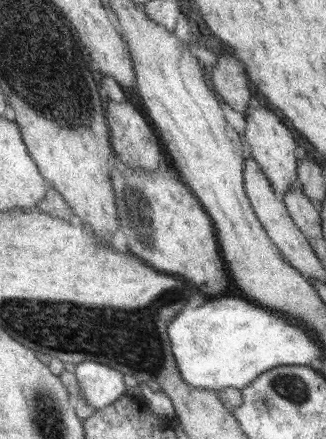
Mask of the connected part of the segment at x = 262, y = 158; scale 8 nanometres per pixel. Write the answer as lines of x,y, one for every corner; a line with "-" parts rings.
249,107
245,113
245,141
251,147
251,157
259,163
261,171
267,175
273,191
277,193
277,197
283,197
283,193
289,193
295,181
295,147
297,143
293,141
289,129
265,107
253,109

